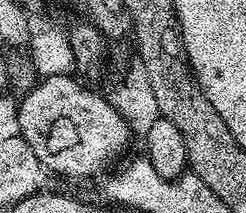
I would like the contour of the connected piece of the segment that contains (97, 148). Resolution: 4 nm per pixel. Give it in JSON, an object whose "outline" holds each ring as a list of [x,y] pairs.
{"outline":[[[45,75],[20,102],[16,112],[18,135],[30,144],[38,162],[49,173],[57,172],[60,176],[92,176],[99,168],[104,168],[115,156],[123,157],[128,148],[128,139],[133,139],[133,132],[128,128],[115,103],[96,92],[91,92],[75,75]]]}

